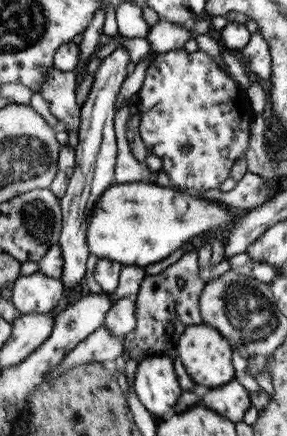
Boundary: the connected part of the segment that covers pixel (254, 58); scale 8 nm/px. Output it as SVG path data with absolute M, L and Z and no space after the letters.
M257 30L249 37L246 45L239 50L243 66L250 71L254 79L268 80L271 73L271 61L268 46Z

